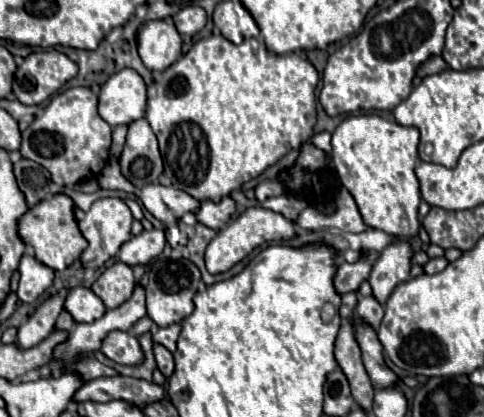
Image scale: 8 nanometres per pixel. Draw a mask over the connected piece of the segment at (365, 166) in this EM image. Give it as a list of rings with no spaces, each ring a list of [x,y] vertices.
[[[348,116],[332,134],[332,162],[342,186],[354,196],[364,222],[392,236],[418,234],[420,184],[414,174],[418,160],[418,128],[400,126],[382,116]]]

